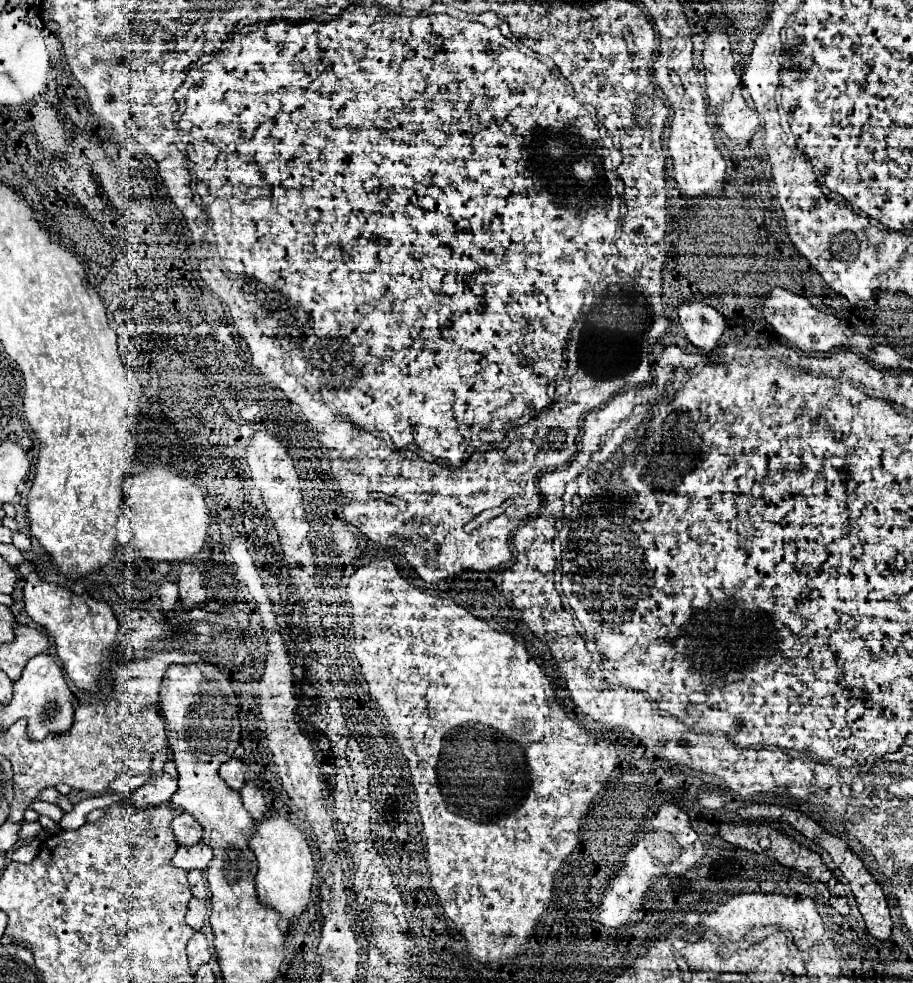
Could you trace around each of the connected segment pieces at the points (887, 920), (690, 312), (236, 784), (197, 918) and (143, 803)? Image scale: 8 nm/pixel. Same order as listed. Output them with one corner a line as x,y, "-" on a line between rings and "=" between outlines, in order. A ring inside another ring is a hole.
864,864
858,872
848,876
848,884
852,886
852,896
858,900
858,908
868,932
878,940
888,940
892,934
892,916
882,886
=
682,302
678,306
678,316
680,316
680,324
688,336
688,340
702,348
702,350
714,350
724,328
726,328
726,320
724,316
704,304
704,302
=
230,758
220,766
220,776
224,782
230,784
232,790
240,790
246,784
246,768
244,762
238,758
=
192,898
190,900
190,906
188,906
188,914
186,914
186,922
194,928
194,930
200,930
202,924
204,924
204,916
206,916
206,900
198,900
198,898
=
162,772
158,776
152,776
142,788
138,788
136,794
132,796
132,802
136,808
150,808
158,806
160,802
170,802
174,792
176,792
176,778
-
164,784
168,784
168,788
164,788

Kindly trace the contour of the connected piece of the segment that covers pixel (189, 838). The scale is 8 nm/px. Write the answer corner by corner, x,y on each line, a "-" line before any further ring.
180,812
170,824
178,846
194,846
202,840
202,826
188,812

